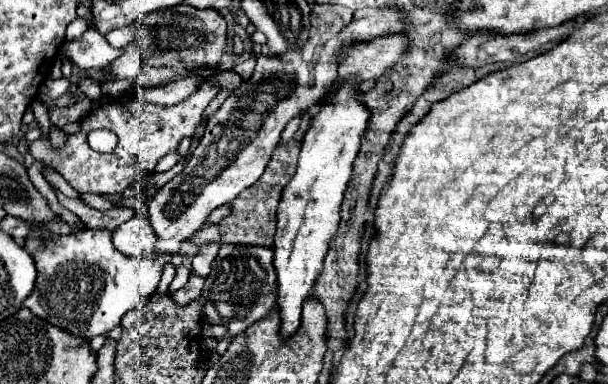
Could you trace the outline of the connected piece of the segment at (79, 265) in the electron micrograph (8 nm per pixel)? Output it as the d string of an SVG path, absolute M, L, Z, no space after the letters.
M90 228L60 236L56 242L26 238L24 248L32 254L38 270L34 290L24 300L24 306L52 326L86 342L94 336L106 336L120 326L126 312L146 304L158 288L162 266L170 264L164 258L128 258L112 246L108 230Z

